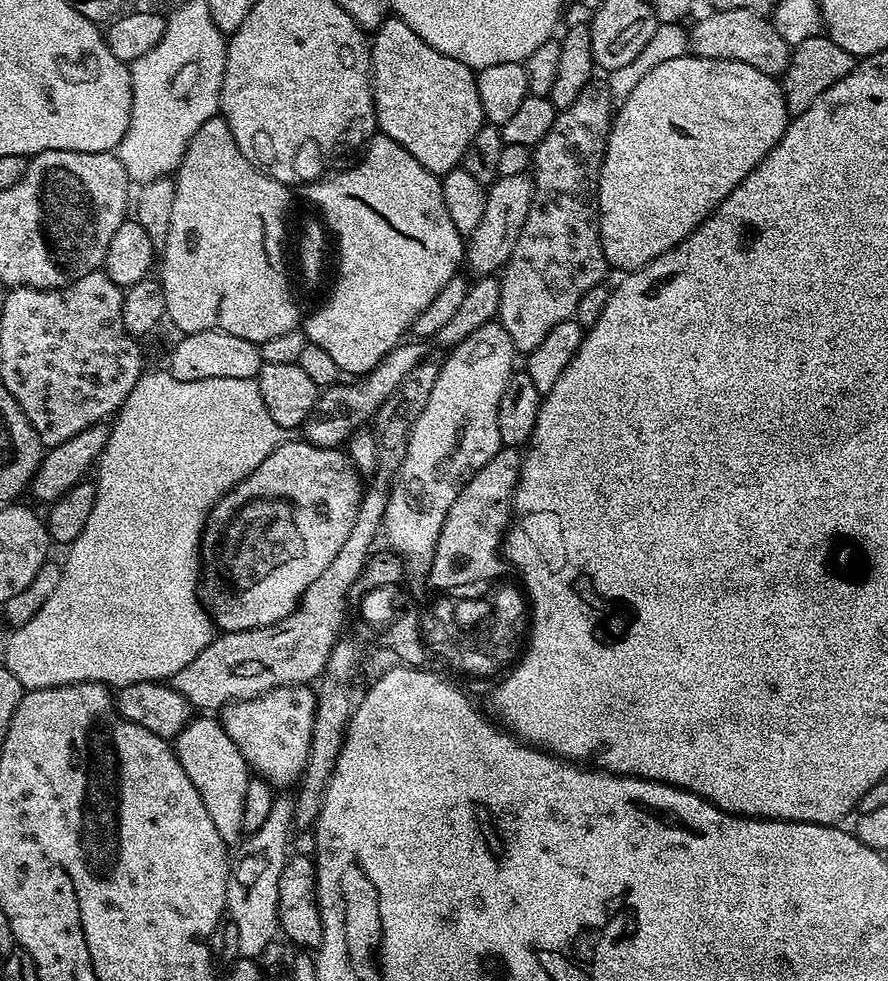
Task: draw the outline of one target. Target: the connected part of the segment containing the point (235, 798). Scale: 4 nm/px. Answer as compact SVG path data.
M208 714L201 716L204 716L201 720L199 720L199 718L189 720L188 727L183 728L183 730L175 736L174 747L176 750L176 756L182 762L182 768L186 770L186 776L190 778L190 782L194 782L194 790L198 790L202 794L202 802L206 806L206 814L210 814L210 819L214 821L214 826L218 829L218 834L222 838L222 842L229 846L235 846L236 843L236 845L239 845L242 840L242 829L244 827L244 823L242 822L242 806L246 806L246 786L248 785L250 779L250 769L248 767L248 763L242 758L239 746L231 740L230 735L228 735L226 730L223 728L221 721L216 718L211 720L211 718L208 717L211 715Z

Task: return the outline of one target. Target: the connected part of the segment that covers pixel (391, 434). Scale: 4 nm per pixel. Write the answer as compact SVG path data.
M435 359L424 360L386 398L383 406L376 411L374 417L374 435L376 438L376 469L370 476L370 490L361 491L360 502L362 504L384 504L388 500L388 489L394 479L394 474L400 471L400 464L406 458L406 446L410 446L410 434L414 430L414 422L418 422L419 415L426 409L431 391L440 373L440 364Z

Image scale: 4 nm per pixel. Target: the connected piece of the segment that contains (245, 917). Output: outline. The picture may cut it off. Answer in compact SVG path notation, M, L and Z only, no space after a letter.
M288 794L277 795L266 822L258 826L243 841L245 856L231 865L226 890L226 916L231 924L238 926L238 953L251 960L257 959L278 936L278 882L286 859L284 847L288 844L288 823L293 823L296 806L293 797Z

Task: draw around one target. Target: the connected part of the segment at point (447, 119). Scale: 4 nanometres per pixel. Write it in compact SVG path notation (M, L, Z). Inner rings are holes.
M394 14L389 15L388 19L384 20L379 28L375 29L370 40L370 47L372 50L372 100L376 103L376 123L379 131L383 135L389 136L394 142L398 142L398 146L405 148L411 156L418 158L418 162L422 162L422 166L426 166L426 170L437 174L445 174L457 167L475 135L486 124L482 102L478 94L478 86L476 85L476 72L471 68L467 68L462 62L458 62L458 58L450 58L446 54L434 50L434 46L422 42L422 38L418 38L418 34L414 34L414 30L410 30L410 26L406 26L406 22L402 22Z

